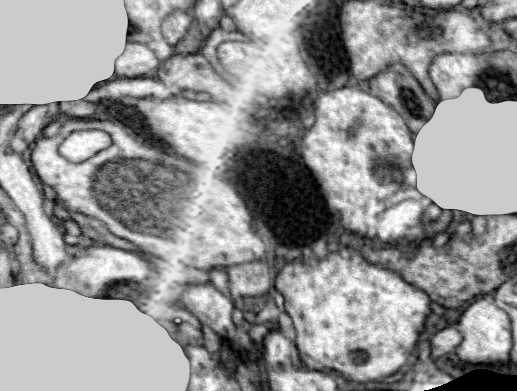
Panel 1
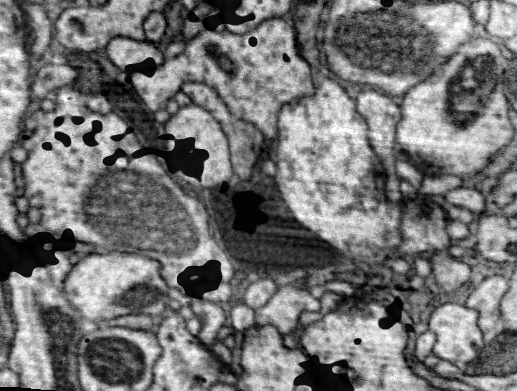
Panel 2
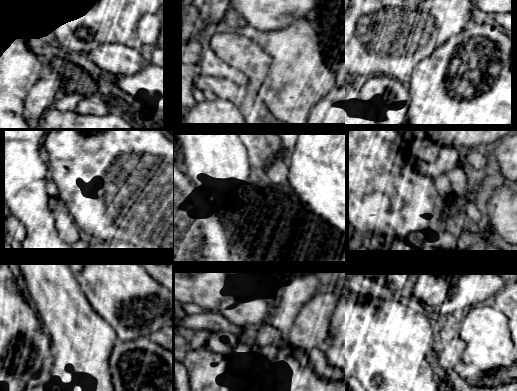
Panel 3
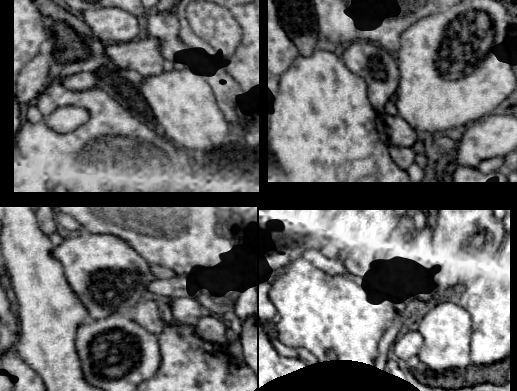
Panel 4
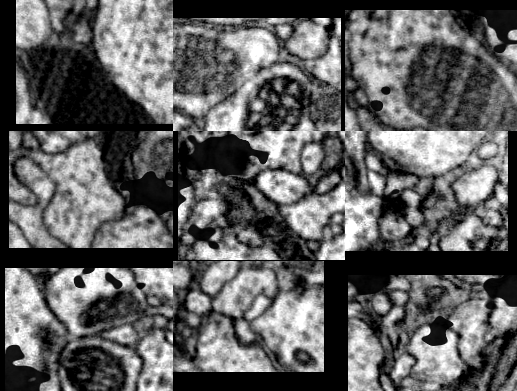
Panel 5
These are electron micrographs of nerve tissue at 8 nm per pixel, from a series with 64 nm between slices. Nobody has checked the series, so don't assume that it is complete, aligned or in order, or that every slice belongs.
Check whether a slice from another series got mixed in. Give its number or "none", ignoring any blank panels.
none

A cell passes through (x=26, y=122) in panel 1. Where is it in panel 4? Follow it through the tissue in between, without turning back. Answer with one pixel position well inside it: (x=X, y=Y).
(x=30, y=84)

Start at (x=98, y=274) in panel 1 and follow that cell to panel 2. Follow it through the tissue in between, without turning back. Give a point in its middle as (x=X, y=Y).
(x=100, y=287)

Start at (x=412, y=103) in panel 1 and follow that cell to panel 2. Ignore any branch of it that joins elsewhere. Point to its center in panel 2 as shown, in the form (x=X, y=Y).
(x=381, y=115)

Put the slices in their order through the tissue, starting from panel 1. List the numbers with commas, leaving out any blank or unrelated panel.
1, 4, 3, 5, 2

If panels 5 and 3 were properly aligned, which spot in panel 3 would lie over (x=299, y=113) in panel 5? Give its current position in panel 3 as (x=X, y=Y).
(x=501, y=65)

